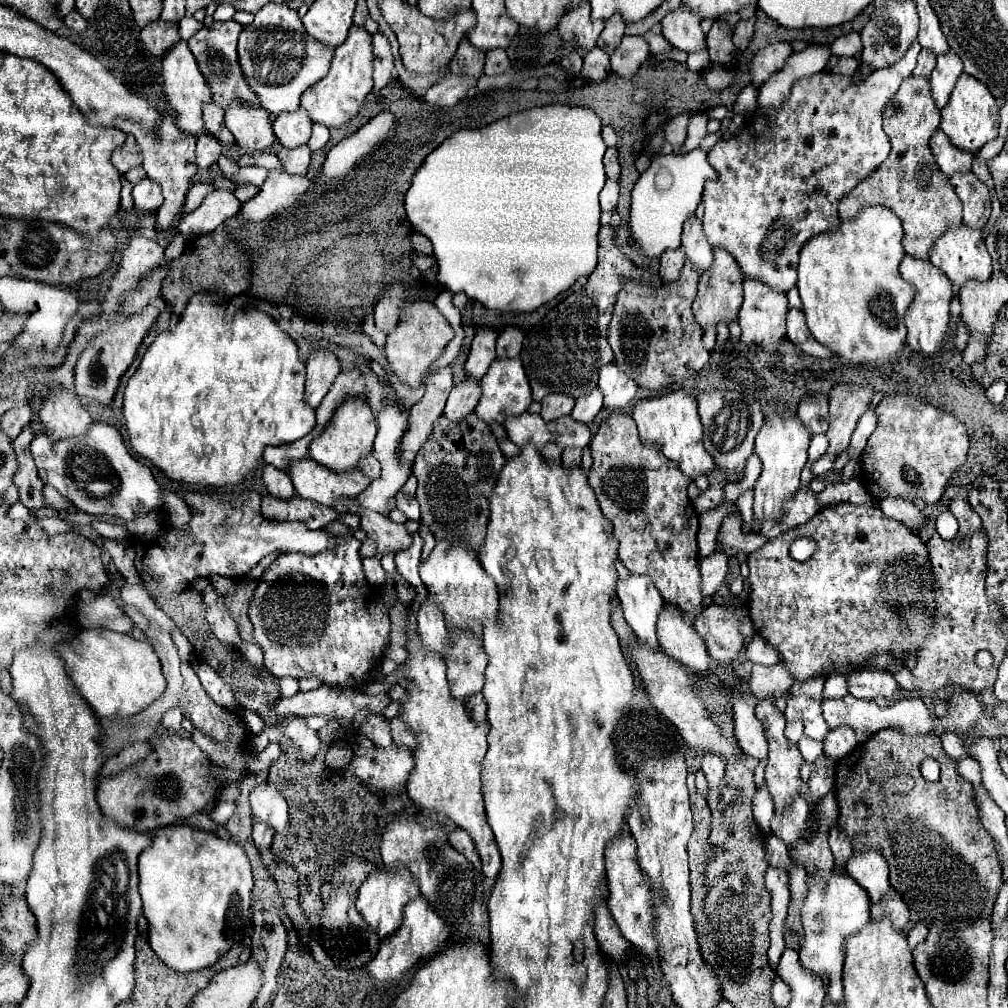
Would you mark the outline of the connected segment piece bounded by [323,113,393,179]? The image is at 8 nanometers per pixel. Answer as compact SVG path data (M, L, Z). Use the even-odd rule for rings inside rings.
M379 113L377 117L373 117L357 133L345 137L329 151L323 165L323 175L329 179L347 175L359 159L363 159L377 143L389 137L391 129L393 129L391 113Z

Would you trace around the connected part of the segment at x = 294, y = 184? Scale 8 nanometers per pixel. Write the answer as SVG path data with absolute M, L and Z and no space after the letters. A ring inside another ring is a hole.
M269 171L259 193L241 205L241 217L249 221L263 221L271 213L293 205L307 189L311 181L303 175L289 175L285 171Z

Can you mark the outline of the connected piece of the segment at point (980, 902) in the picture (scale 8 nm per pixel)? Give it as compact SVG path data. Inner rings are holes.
M883 729L883 731L875 733L867 743L857 745L855 751L853 751L849 757L845 757L845 759L839 761L835 785L837 785L837 801L839 801L839 827L841 827L845 833L849 833L847 837L851 839L853 849L855 849L855 843L859 843L859 845L863 843L865 847L861 847L861 849L867 849L869 843L871 843L871 847L877 847L877 849L883 853L883 857L885 857L887 863L889 863L891 885L893 885L893 887L899 891L899 895L907 901L907 905L909 905L909 909L911 909L911 919L953 919L953 925L959 925L961 921L979 921L979 919L989 921L989 919L991 919L991 911L993 911L995 897L997 897L997 893L999 893L999 889L1001 889L1001 885L1003 885L1001 865L999 865L999 859L997 859L995 849L991 847L991 841L993 841L993 839L989 837L987 829L981 825L981 821L979 821L979 817L977 817L977 807L975 807L975 803L973 803L973 787L969 785L969 781L965 781L965 779L957 773L955 761L943 751L941 739L939 739L937 735L933 735L933 733L925 733L925 735L919 733L919 735L909 737L909 735L905 735L905 733L897 733L897 729ZM927 757L933 757L933 759L941 765L941 779L939 779L937 783L925 781L925 779L921 777L921 773L919 773L919 767L921 767L923 759L927 759ZM891 775L911 775L911 777L915 779L915 791L913 791L913 795L881 795L881 783L883 783L887 777L891 777ZM941 789L947 791L947 799L939 799Z

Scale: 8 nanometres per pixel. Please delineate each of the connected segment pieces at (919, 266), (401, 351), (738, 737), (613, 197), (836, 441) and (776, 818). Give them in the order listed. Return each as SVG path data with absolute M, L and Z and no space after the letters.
M905 255L901 265L899 265L901 277L915 287L915 297L905 313L905 327L907 327L907 343L915 349L921 351L923 355L933 355L941 349L943 339L947 337L947 323L949 323L949 301L951 301L951 281L935 269L935 265L927 259L915 259Z
M405 301L401 305L401 317L399 323L389 331L387 343L385 343L385 353L389 359L389 365L393 373L409 387L419 387L421 385L421 375L429 369L429 365L443 353L445 345L453 339L453 327L441 315L441 311L435 307L435 303L429 301Z
M753 693L737 695L733 699L733 723L735 723L735 741L745 755L763 759L767 757L767 739L763 725L755 717L757 699Z
M607 179L605 187L603 187L601 195L599 195L601 211L611 211L611 209L615 209L617 199L619 199L619 181L617 181L617 179Z
M835 385L829 393L829 449L827 453L839 455L849 447L851 435L857 427L859 417L869 409L875 395L873 387L861 385Z
M795 797L789 805L789 809L785 809L785 813L777 813L771 819L771 831L773 835L777 835L779 839L785 841L785 845L793 845L801 831L807 829L807 803L801 797Z

